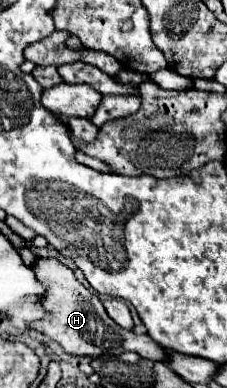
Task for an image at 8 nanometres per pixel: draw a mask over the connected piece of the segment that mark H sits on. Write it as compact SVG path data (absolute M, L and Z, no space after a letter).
M36 257L32 269L36 279L44 285L42 305L46 311L46 317L34 323L32 327L58 341L68 353L96 357L102 353L120 355L124 351L134 351L152 361L166 361L166 351L160 345L156 345L148 335L136 335L134 331L116 327L116 323L108 319L102 301L74 277L74 271L70 267L60 263L56 257Z

